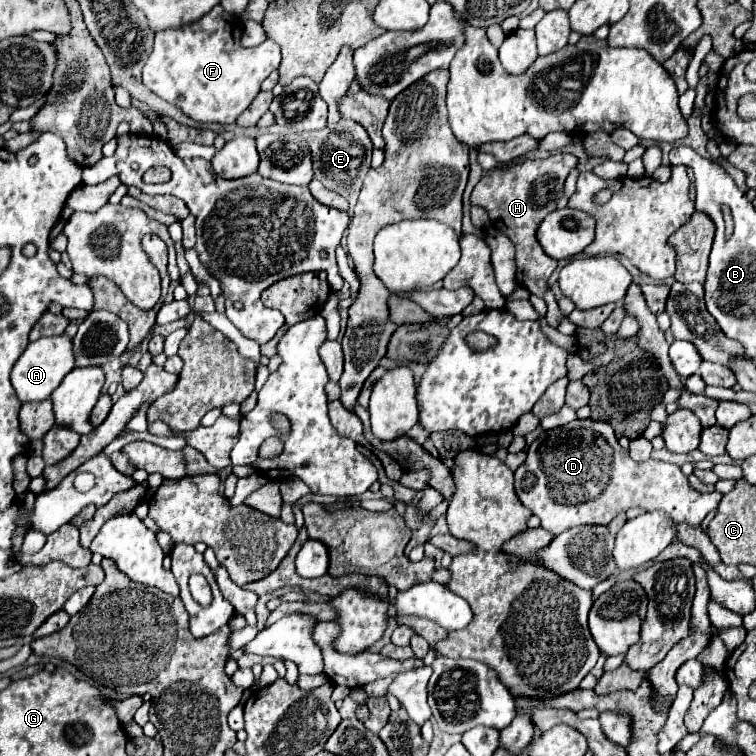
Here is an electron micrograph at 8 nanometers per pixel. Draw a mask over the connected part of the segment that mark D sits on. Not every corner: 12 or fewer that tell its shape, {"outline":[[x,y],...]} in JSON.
{"outline":[[590,418],[542,432],[516,494],[554,536],[630,508],[700,526],[722,500]]}

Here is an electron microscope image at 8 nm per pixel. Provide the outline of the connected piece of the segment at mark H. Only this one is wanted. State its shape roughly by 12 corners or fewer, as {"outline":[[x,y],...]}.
{"outline":[[572,154],[494,170],[470,196],[516,246],[518,284],[562,312],[548,288],[558,262],[536,228],[556,210]]}

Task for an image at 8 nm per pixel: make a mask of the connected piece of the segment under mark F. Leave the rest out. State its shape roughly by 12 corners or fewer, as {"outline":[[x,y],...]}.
{"outline":[[220,4],[158,32],[144,86],[198,122],[236,122],[280,66]]}

